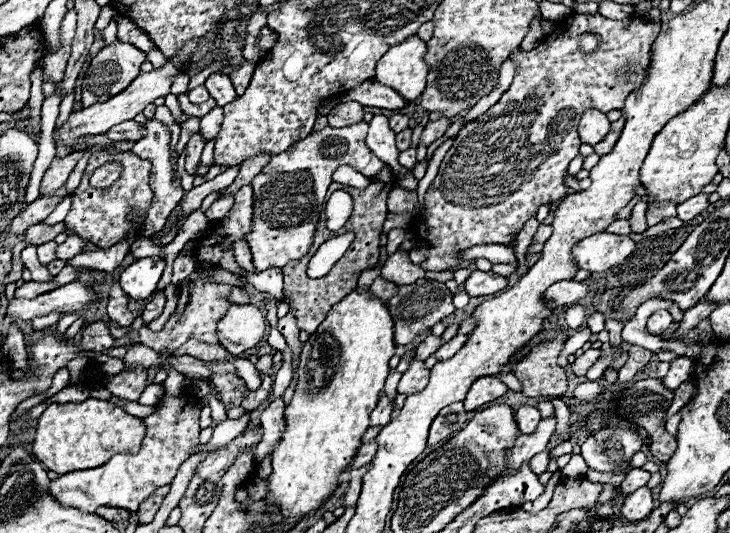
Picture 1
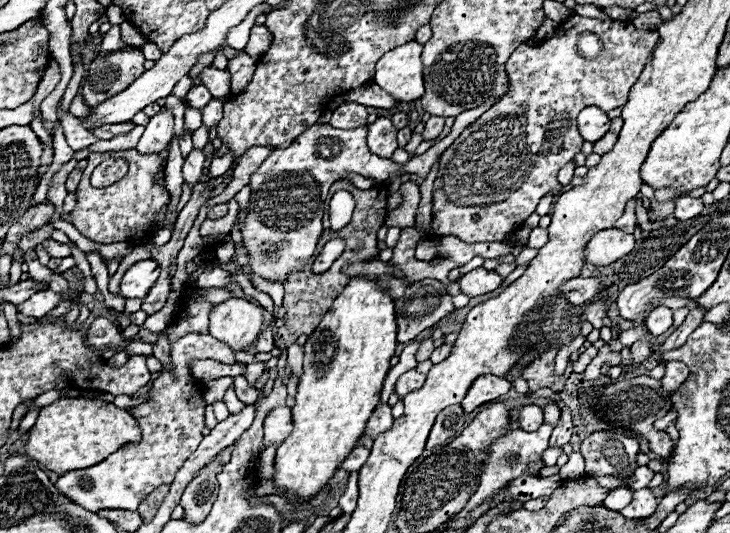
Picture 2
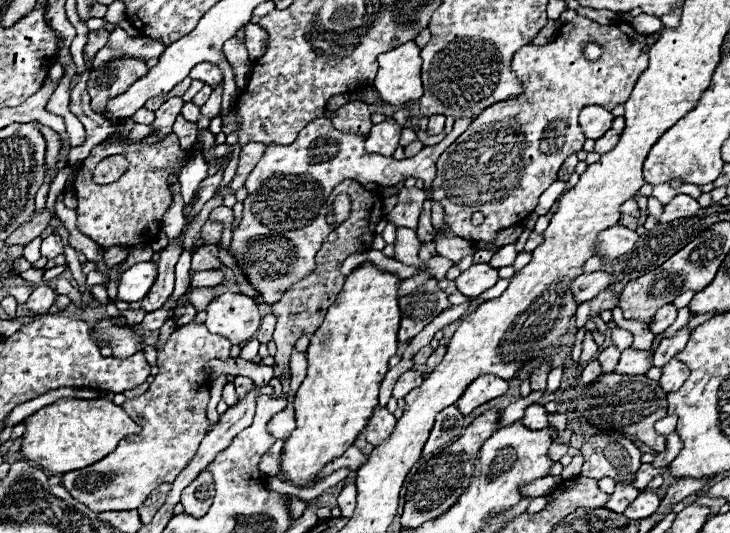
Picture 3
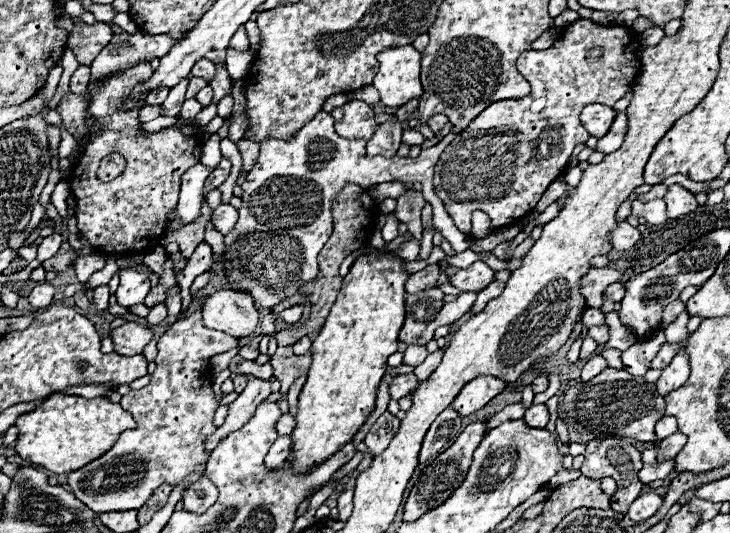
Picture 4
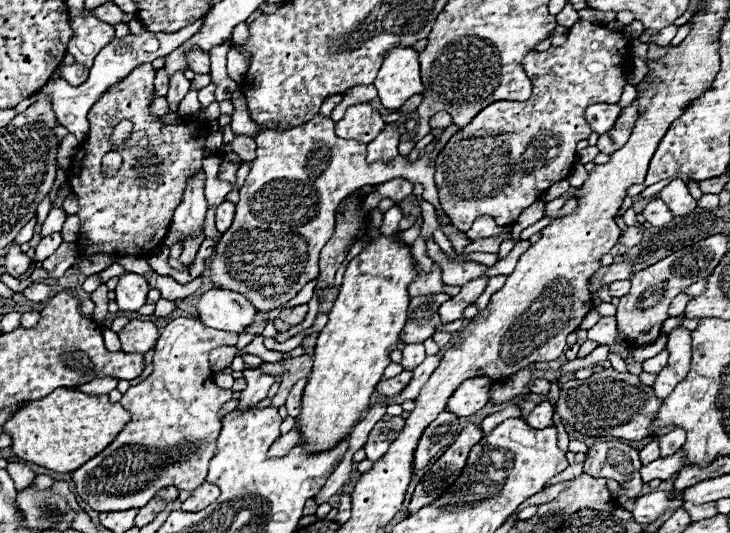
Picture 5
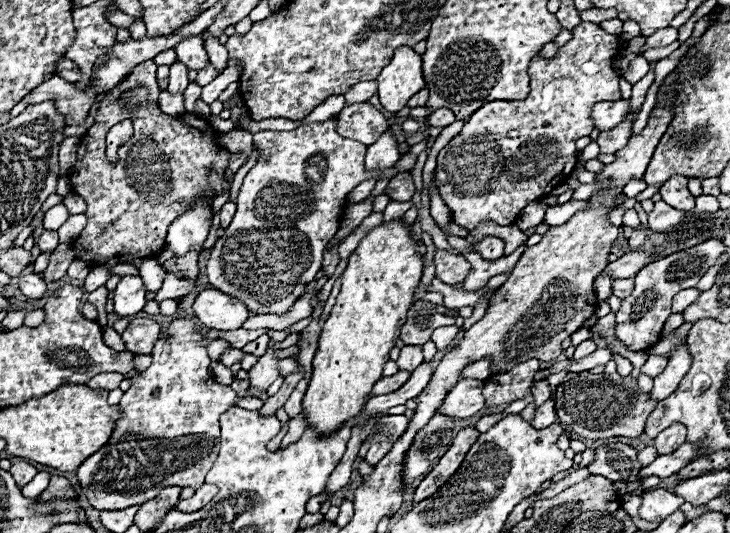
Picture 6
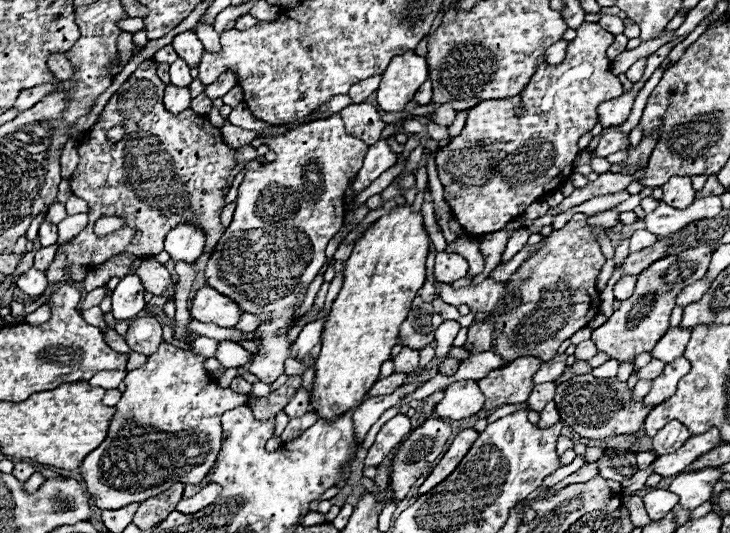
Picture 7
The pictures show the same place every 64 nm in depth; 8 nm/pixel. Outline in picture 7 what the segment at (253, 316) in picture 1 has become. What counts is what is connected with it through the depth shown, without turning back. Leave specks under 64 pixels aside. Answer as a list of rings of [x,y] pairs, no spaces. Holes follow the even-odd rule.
[[[202,286],[192,300],[190,314],[198,322],[210,322],[222,328],[234,328],[240,322],[242,310],[232,298],[216,292],[210,286]]]

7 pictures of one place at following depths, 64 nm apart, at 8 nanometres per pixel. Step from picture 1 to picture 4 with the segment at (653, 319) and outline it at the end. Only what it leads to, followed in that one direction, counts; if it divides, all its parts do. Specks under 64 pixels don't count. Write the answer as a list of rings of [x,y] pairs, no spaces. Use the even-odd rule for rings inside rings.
[[[680,300],[670,302],[670,304],[664,308],[664,312],[662,312],[662,322],[660,322],[658,330],[664,330],[668,324],[672,324],[672,322],[676,320],[676,316],[678,316],[682,310],[684,310],[684,304],[682,304]]]

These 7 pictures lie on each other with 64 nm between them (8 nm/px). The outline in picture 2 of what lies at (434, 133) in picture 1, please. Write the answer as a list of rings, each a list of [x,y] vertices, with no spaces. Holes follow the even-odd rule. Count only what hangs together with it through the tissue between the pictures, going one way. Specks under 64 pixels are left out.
[[[432,116],[428,122],[426,122],[426,128],[422,132],[422,138],[424,140],[436,140],[444,130],[444,118],[442,116]]]

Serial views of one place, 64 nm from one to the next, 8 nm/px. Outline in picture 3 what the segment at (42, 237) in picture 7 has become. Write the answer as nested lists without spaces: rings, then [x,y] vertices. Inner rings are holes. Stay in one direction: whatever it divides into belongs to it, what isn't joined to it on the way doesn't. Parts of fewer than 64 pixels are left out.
[[[52,234],[52,236],[44,238],[44,240],[42,240],[42,246],[40,246],[40,252],[42,252],[42,256],[46,256],[48,260],[64,254],[64,246],[62,246],[62,242],[60,242],[60,236],[54,236],[54,234]]]

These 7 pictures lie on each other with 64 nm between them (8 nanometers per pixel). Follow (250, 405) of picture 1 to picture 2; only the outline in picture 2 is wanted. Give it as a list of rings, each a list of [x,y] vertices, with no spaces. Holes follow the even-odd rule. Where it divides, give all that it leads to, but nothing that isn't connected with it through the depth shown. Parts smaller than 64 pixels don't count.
[[[236,376],[236,378],[234,378],[234,390],[236,390],[236,396],[238,396],[244,404],[256,404],[258,398],[262,396],[262,390],[250,388],[244,376]]]

